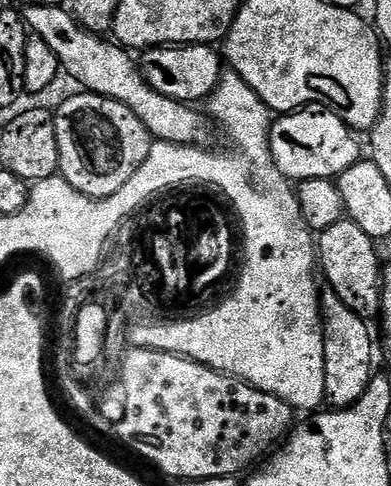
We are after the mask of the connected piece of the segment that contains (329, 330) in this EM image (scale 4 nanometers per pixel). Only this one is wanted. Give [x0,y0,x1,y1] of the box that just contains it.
[321,288,373,410]

